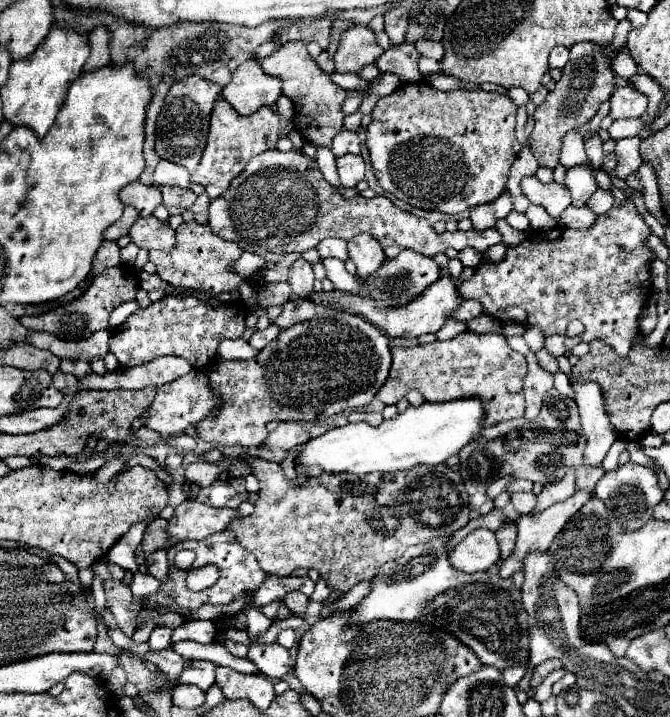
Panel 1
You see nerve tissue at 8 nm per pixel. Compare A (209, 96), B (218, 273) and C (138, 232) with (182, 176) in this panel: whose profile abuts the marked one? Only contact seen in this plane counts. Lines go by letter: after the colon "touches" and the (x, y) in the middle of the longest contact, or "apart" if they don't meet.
A: touches (177, 164)
B: apart
C: apart

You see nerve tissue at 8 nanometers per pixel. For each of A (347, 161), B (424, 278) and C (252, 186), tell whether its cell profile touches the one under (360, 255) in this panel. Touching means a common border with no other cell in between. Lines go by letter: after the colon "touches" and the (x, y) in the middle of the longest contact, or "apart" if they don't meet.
A: apart
B: touches (376, 270)
C: touches (373, 238)

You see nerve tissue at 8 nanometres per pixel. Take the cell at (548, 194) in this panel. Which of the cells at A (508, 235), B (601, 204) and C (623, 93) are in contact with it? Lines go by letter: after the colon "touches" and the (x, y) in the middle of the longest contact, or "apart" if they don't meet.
A: apart
B: apart
C: apart

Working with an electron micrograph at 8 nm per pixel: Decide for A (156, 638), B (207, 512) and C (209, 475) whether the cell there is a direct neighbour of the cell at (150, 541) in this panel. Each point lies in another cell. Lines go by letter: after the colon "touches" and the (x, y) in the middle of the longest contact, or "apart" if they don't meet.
A: apart
B: touches (166, 532)
C: apart

